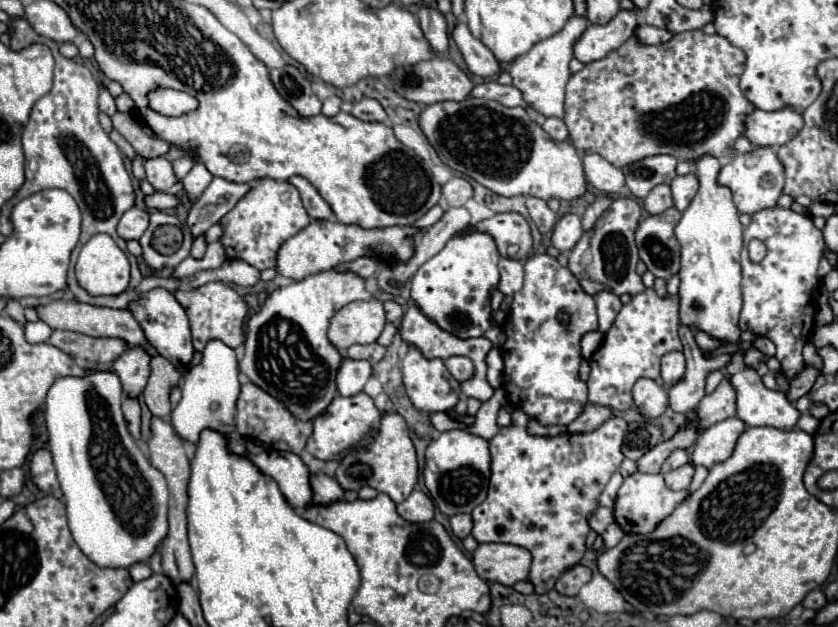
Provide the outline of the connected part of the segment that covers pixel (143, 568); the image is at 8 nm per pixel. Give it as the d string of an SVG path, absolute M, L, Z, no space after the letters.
M133 564L129 568L129 574L131 574L133 582L141 582L143 578L151 576L151 568L149 568L149 564Z

